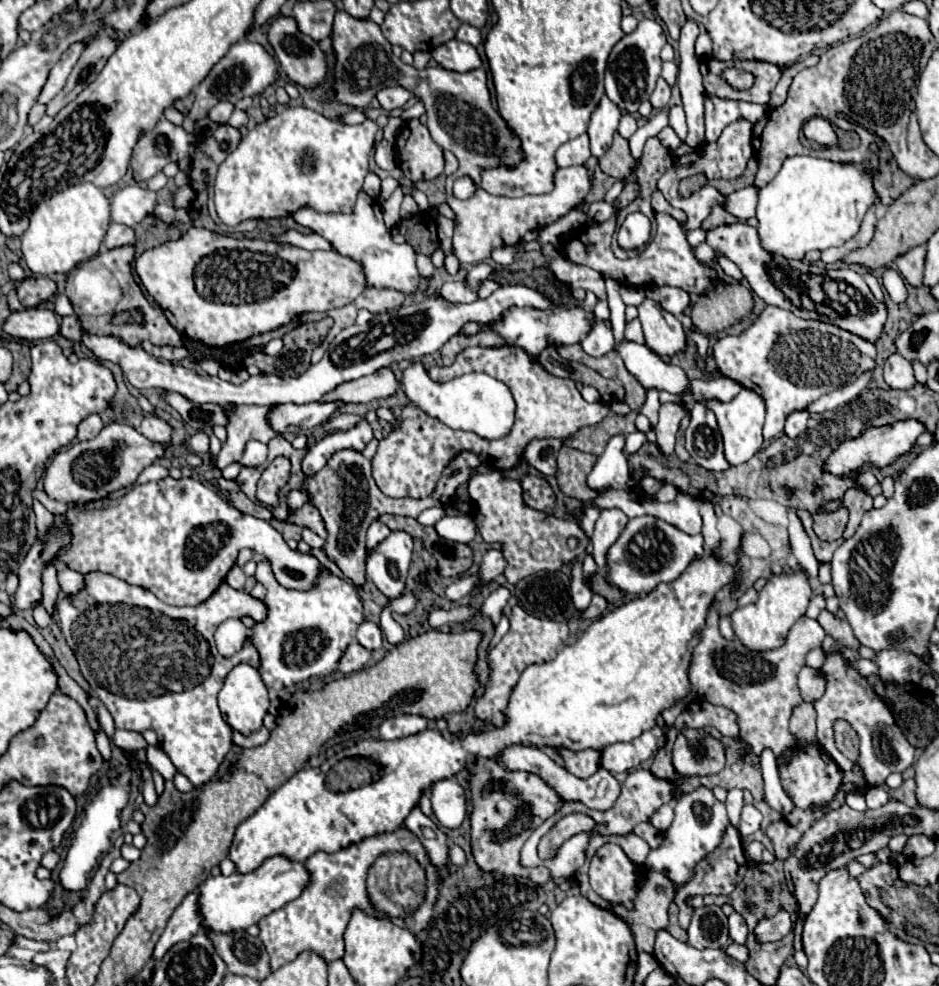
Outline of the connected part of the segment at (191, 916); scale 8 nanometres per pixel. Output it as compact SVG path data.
M193 892L193 894L187 894L185 900L179 904L179 908L175 908L173 916L169 918L167 922L167 928L165 932L161 934L159 942L155 944L155 950L153 950L153 958L155 958L155 966L153 970L157 968L157 964L161 962L161 958L167 954L167 950L179 942L185 942L189 940L191 936L195 936L201 928L201 920L199 920L199 906L197 906L197 898L199 894Z

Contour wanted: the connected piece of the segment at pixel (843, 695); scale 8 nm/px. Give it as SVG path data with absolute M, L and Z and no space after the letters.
M837 650L827 654L825 664L821 666L821 674L825 678L825 692L815 700L815 710L817 710L817 740L821 750L841 768L841 770L851 770L851 762L837 750L835 740L833 740L833 722L835 720L847 720L859 734L861 738L861 756L859 756L859 766L865 772L865 778L869 784L883 784L885 778L899 770L903 772L913 764L913 752L915 748L907 742L899 726L895 724L895 718L891 714L891 708L883 702L883 698L873 690L873 686L867 682L865 676L861 676L851 662Z

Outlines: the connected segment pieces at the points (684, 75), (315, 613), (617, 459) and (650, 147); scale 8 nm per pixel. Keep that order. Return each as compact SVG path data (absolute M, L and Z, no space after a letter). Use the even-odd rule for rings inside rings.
M687 20L679 36L681 62L678 64L677 86L681 90L683 108L685 108L687 126L689 126L689 136L685 144L689 144L691 148L699 148L705 144L705 120L703 120L705 88L701 84L699 60L695 58L695 48L693 48L697 36L699 36L697 24L693 20Z
M269 560L257 564L257 582L267 588L265 620L251 628L247 628L239 618L225 620L215 632L219 654L229 658L243 648L245 640L251 640L263 662L261 678L267 688L275 690L293 686L311 676L335 674L337 670L333 668L339 664L347 646L355 640L355 632L365 620L363 604L355 588L321 566L319 578L309 590L287 590L275 580Z
M615 434L605 452L599 456L591 476L587 478L587 484L591 488L603 490L613 490L613 488L625 488L627 482L631 480L627 472L627 454L625 454L625 434Z
M649 138L647 144L645 144L645 148L643 148L643 156L639 160L639 168L635 170L637 182L641 186L641 194L627 208L618 211L617 230L627 217L627 214L631 214L631 212L643 212L651 222L651 239L655 236L657 223L651 206L651 196L657 190L657 180L671 166L673 166L673 154L671 154L671 150L665 148L657 138Z

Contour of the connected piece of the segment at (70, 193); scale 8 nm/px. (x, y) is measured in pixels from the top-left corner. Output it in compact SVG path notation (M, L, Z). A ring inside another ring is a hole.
M91 182L75 184L37 206L31 224L21 236L21 254L29 270L39 276L65 274L79 262L93 258L109 226L109 200Z

